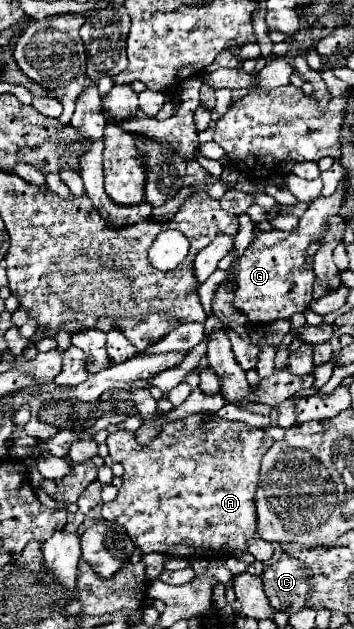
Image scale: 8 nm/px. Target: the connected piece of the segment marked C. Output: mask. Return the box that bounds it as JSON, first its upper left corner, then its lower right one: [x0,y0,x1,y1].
[261,554,309,612]

